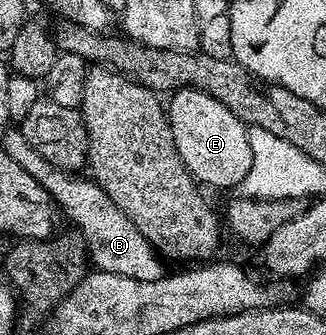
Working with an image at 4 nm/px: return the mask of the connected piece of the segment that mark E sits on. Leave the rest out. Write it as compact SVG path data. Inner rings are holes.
M195 88L178 89L169 100L166 117L173 145L185 169L198 184L231 189L241 184L248 174L252 174L256 154L251 151L248 126L245 122L239 120L223 103Z

